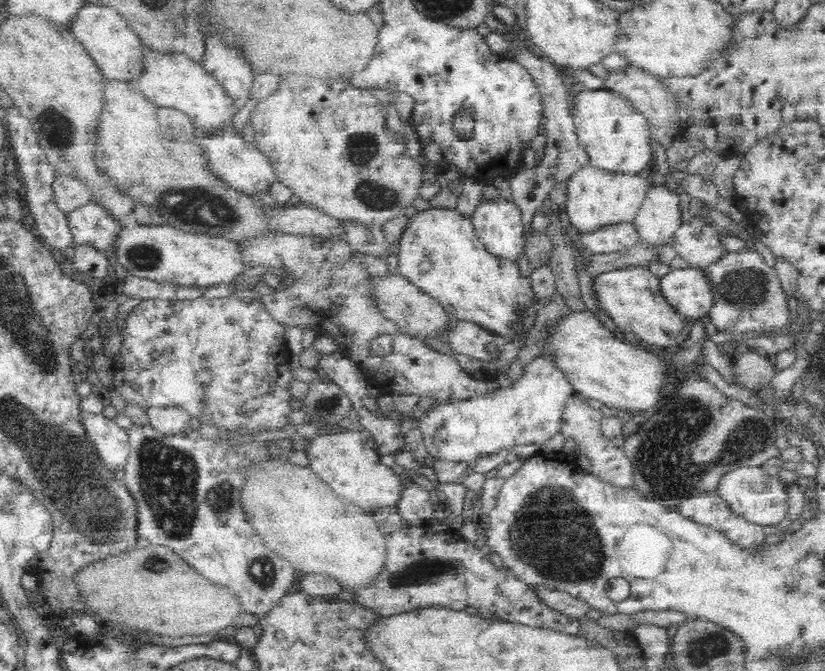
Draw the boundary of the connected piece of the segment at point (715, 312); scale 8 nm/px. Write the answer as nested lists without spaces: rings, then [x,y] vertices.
[[[753,248],[726,252],[720,260],[704,267],[715,288],[715,300],[708,317],[718,331],[774,334],[790,323],[788,299],[774,267],[769,266]]]

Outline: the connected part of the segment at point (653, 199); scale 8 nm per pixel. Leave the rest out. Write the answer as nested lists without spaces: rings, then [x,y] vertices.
[[[664,184],[650,185],[634,222],[642,235],[640,242],[659,249],[683,224],[680,195]]]

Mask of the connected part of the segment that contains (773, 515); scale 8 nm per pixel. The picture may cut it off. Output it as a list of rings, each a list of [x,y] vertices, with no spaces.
[[[761,466],[740,467],[728,474],[724,474],[720,480],[717,493],[728,506],[741,518],[756,525],[778,525],[786,521],[790,508],[790,493],[788,486],[778,480],[777,475],[770,475]]]

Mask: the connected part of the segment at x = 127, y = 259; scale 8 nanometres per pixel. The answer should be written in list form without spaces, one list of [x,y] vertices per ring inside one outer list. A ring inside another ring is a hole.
[[[131,221],[120,234],[116,258],[132,276],[198,289],[222,283],[232,284],[251,267],[246,262],[246,253],[237,242],[212,238],[208,234],[192,234],[166,224],[140,226]]]

